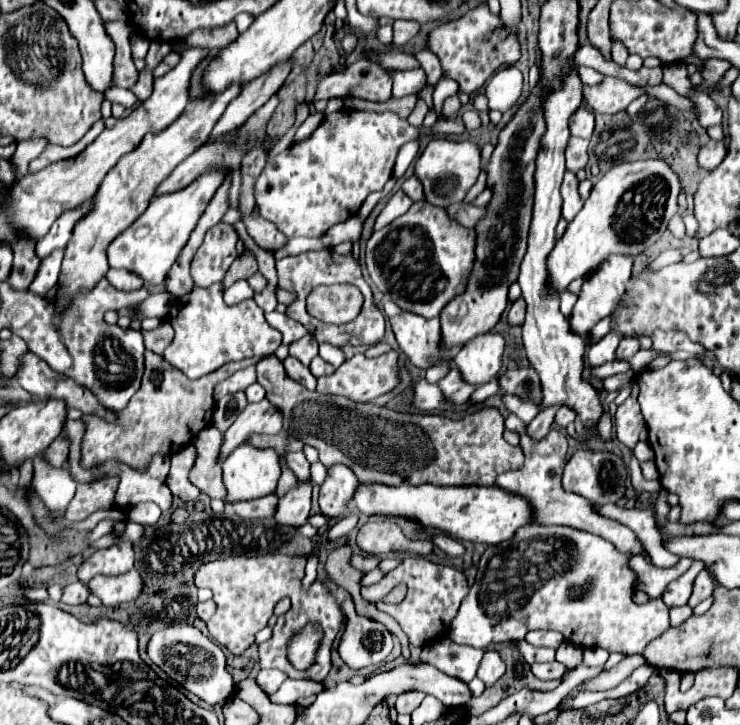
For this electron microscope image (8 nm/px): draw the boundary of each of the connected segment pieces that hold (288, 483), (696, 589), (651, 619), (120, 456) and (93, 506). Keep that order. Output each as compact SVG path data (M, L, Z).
M286 458L281 459L281 476L280 482L278 482L278 488L276 488L276 496L282 496L282 494L286 494L290 488L294 488L296 484L298 484L298 478L294 476L294 472L286 466Z
M702 570L696 580L694 580L694 586L692 586L692 596L688 600L688 604L694 608L696 604L700 604L702 600L706 600L710 594L712 594L714 586L712 586L712 578L708 576L706 570Z
M526 524L516 534L500 544L488 546L480 558L476 582L470 588L470 596L462 600L458 616L450 626L448 638L458 644L474 648L486 648L492 644L504 644L522 640L530 630L558 630L566 642L580 646L600 646L608 652L636 654L642 652L654 638L662 636L670 628L668 606L664 602L634 604L632 594L638 574L628 566L632 554L620 552L612 542L602 536L588 534L570 526L542 526Z
M148 352L144 354L145 372L140 390L130 398L128 406L116 412L116 422L108 422L106 418L98 418L96 414L84 414L82 422L86 426L82 436L82 460L80 466L90 470L104 462L122 462L126 466L134 466L134 470L146 470L156 454L172 456L184 444L190 444L206 426L212 424L214 414L214 386L226 380L240 368L252 366L258 358L248 358L242 362L228 362L214 370L214 374L206 374L206 378L188 378L178 368L164 362L160 354Z
M104 476L104 478L96 478L94 482L78 484L76 496L72 498L66 510L66 518L70 522L80 522L100 508L112 508L116 488L118 488L116 476Z

